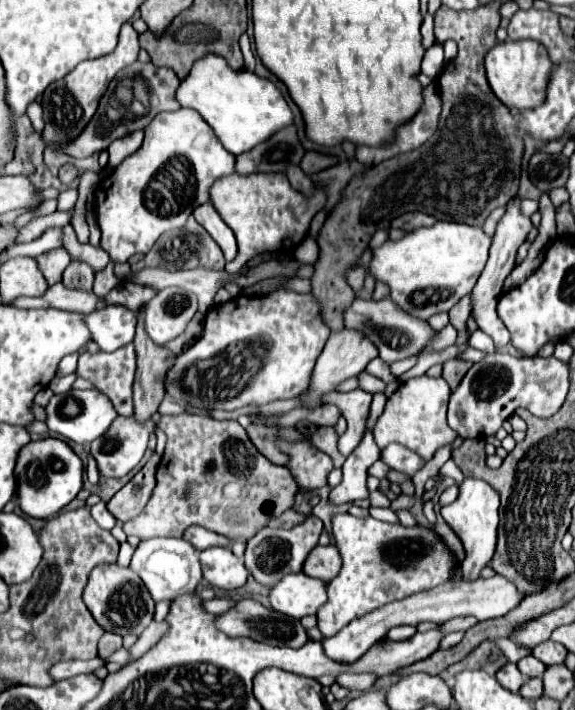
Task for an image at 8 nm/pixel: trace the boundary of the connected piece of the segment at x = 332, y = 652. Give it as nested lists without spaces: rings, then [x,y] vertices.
[[[495,574],[489,580],[479,578],[479,580],[473,580],[473,582],[471,580],[447,582],[447,584],[441,584],[437,588],[433,588],[433,590],[413,594],[413,596],[401,600],[401,602],[387,604],[387,606],[371,612],[369,616],[361,616],[361,618],[353,620],[351,624],[347,624],[339,634],[335,634],[331,638],[323,638],[321,644],[323,644],[325,654],[331,660],[337,660],[341,664],[353,664],[375,642],[385,638],[389,628],[393,628],[393,626],[401,626],[401,624],[417,626],[419,622],[445,622],[445,620],[451,620],[451,618],[457,618],[457,616],[475,616],[477,620],[491,620],[491,618],[505,616],[521,600],[523,600],[523,594],[517,592],[517,588],[499,574]]]

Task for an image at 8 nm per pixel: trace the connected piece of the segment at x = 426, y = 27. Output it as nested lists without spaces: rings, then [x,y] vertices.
[[[427,14],[427,18],[423,20],[423,26],[421,26],[421,36],[425,40],[425,48],[431,48],[433,42],[435,42],[435,36],[433,36],[433,18]]]

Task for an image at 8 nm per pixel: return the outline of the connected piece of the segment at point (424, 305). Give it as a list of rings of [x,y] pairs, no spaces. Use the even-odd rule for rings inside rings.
[[[435,222],[429,228],[417,228],[401,240],[387,240],[367,264],[367,272],[391,288],[391,300],[411,316],[427,320],[433,314],[449,312],[465,294],[469,294],[485,268],[491,238],[481,228]]]

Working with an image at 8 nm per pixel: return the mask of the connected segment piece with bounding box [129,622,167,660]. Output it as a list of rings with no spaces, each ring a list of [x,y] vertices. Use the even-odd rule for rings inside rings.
[[[151,622],[151,626],[139,636],[139,640],[129,648],[129,652],[131,652],[131,658],[133,660],[137,660],[137,658],[141,658],[157,640],[161,640],[161,636],[163,636],[163,632],[165,632],[165,622]]]

